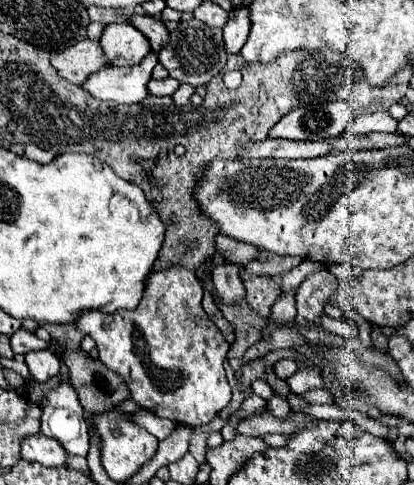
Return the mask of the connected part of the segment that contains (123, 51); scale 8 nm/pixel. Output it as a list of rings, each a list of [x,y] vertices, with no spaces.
[[[113,22],[103,28],[99,38],[105,60],[111,66],[135,66],[151,52],[145,36],[129,22]]]

